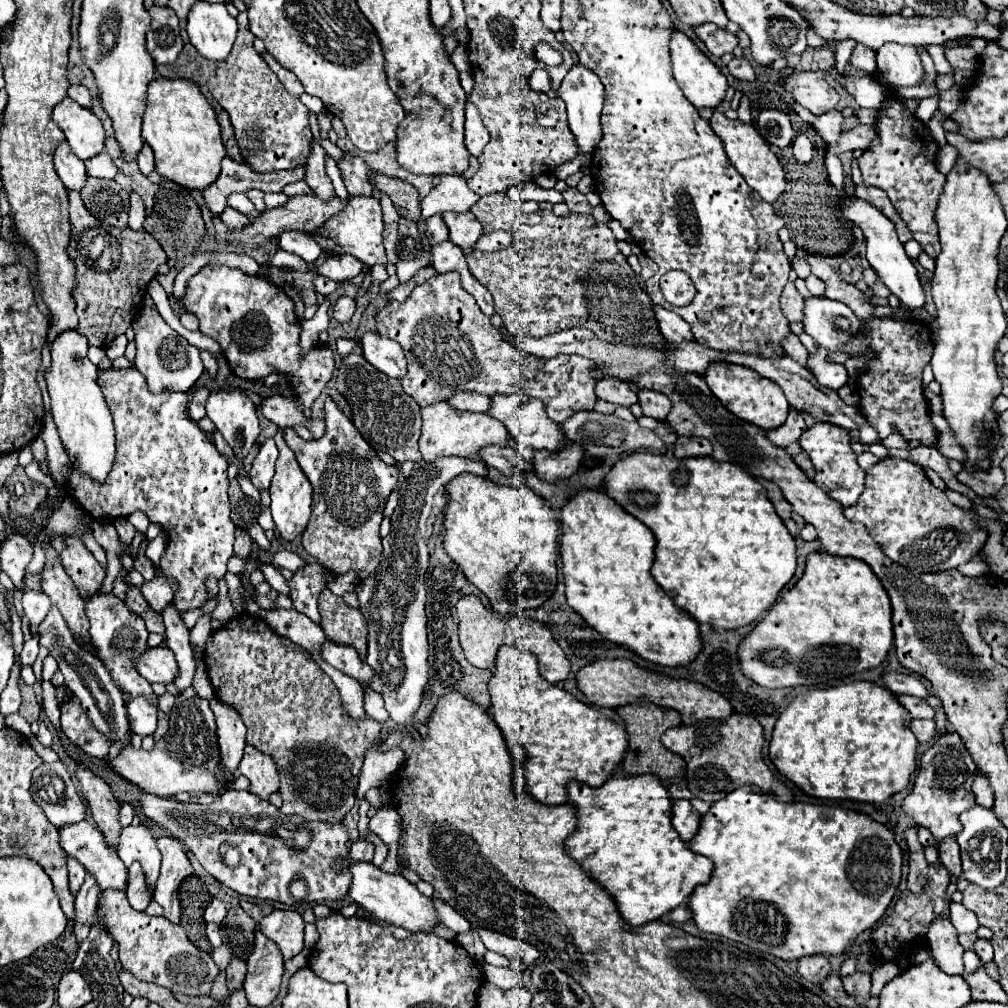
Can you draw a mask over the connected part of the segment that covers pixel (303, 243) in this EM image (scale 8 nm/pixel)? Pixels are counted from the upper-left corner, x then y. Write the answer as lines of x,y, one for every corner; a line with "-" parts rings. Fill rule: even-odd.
298,230
284,232
280,236
280,248
302,256
306,262
312,262
320,256
320,246
316,246
316,240
308,232
298,232

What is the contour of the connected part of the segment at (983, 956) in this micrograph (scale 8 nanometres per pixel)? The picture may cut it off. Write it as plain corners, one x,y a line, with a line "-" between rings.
978,938
978,940
976,940
976,944
974,944
974,950
976,950
976,954
980,956
980,960
982,960
984,964
988,964
988,962
992,962
992,960
994,960
994,948
992,948
990,940

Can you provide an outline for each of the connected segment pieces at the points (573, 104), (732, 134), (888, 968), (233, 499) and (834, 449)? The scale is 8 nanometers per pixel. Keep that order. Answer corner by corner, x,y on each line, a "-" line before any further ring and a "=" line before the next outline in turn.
574,64
574,66
568,70
566,78
562,80
560,88
556,91
551,90
551,88
547,86
547,73
542,69
535,70
531,74
529,85
530,88
536,92
546,92
551,98
559,96
566,102
568,126
570,126
570,130
572,130
574,136
576,136
576,144
578,144
580,152
592,154
596,142
600,140
600,112
602,112
602,102
604,102
604,86
602,86
600,78
598,78
592,70
588,70
588,68
580,66
580,64
=
714,112
710,118
712,130
722,138
724,150
732,162
732,166
744,176
750,188
754,188
766,202
774,202
784,192
784,170
776,154
770,150
770,144
760,136
760,132
752,124
744,124
740,120
730,120
722,112
=
898,960
887,961
877,966
873,970
873,973
871,973
871,996
878,997
880,992
882,991
882,988
900,972
901,967
898,963
=
230,480
230,504
232,504
232,522
240,528
252,528
258,524
260,506
254,498
246,496
238,484
238,480
=
818,422
812,428
804,430
798,444
810,456
810,460
812,460
812,464
816,468
814,484
820,486
830,498
842,502
844,508
852,506
858,500
858,496
862,494
862,490
864,490
864,474
866,472
856,462
856,454
850,448
848,430
844,430
840,426
826,424
826,422

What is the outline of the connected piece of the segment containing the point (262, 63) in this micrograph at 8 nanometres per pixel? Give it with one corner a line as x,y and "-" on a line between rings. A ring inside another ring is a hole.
238,30
228,60
212,62
204,60
184,36
184,48
178,60
168,66
158,66
156,70
164,78
186,78
212,92
218,104
228,112
242,156
252,170
272,172
302,166
314,142
308,124
308,108
284,90
266,60
252,48
252,40
254,34
250,30

